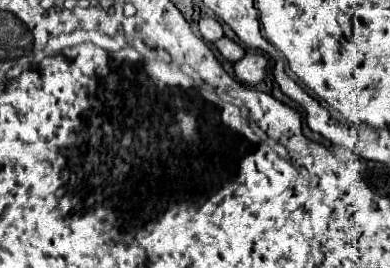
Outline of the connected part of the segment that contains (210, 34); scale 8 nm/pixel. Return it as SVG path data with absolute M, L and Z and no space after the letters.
M211 17L199 21L199 31L201 31L201 35L203 35L207 41L217 41L217 39L223 37L223 27L221 27L221 23L215 21L215 19L211 19Z

